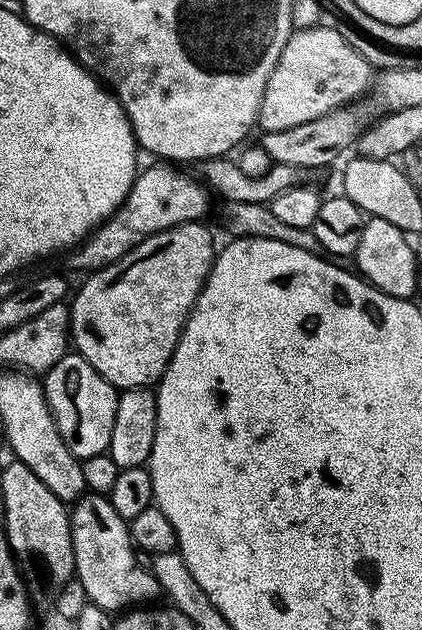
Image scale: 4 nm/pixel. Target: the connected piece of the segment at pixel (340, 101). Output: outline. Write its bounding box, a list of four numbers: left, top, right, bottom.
[257,27,375,132]

